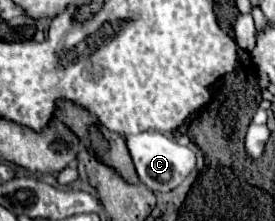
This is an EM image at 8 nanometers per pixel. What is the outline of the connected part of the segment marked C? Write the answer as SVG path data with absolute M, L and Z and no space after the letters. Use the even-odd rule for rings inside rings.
M158 131L136 133L136 135L126 137L126 143L128 143L130 155L134 159L134 165L136 165L136 171L138 171L140 181L148 189L152 189L152 191L162 191L162 193L164 191L172 191L196 167L196 153L190 147L178 145L174 139L166 137L164 133L158 133Z

